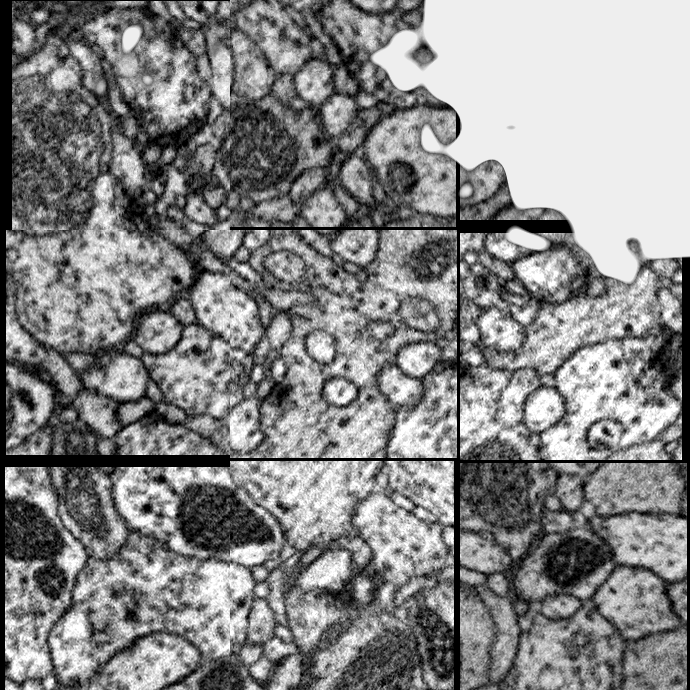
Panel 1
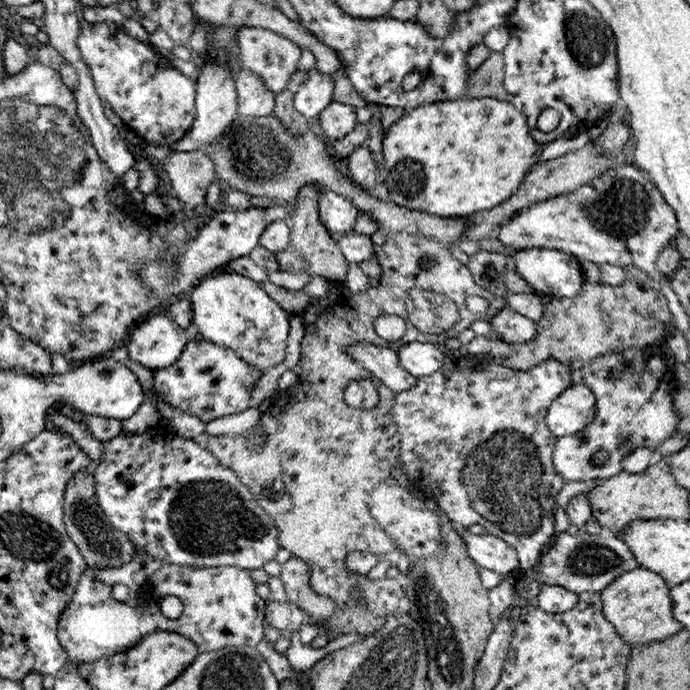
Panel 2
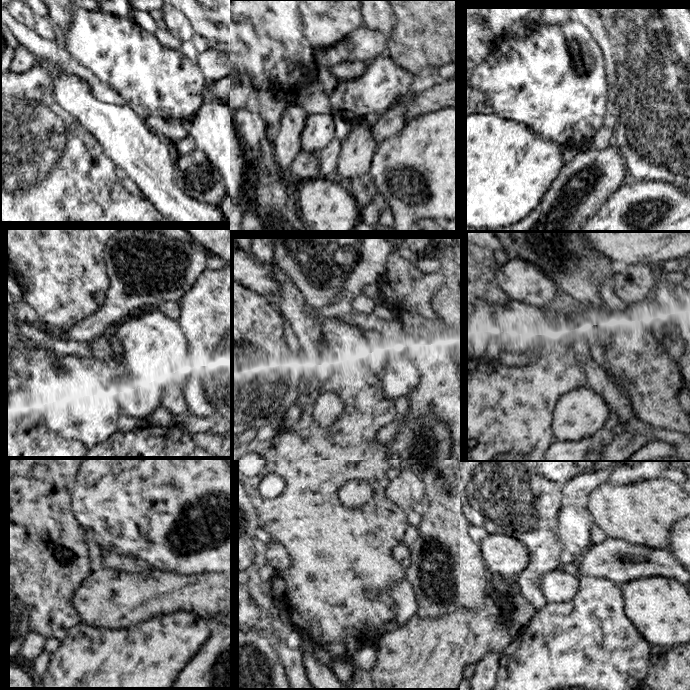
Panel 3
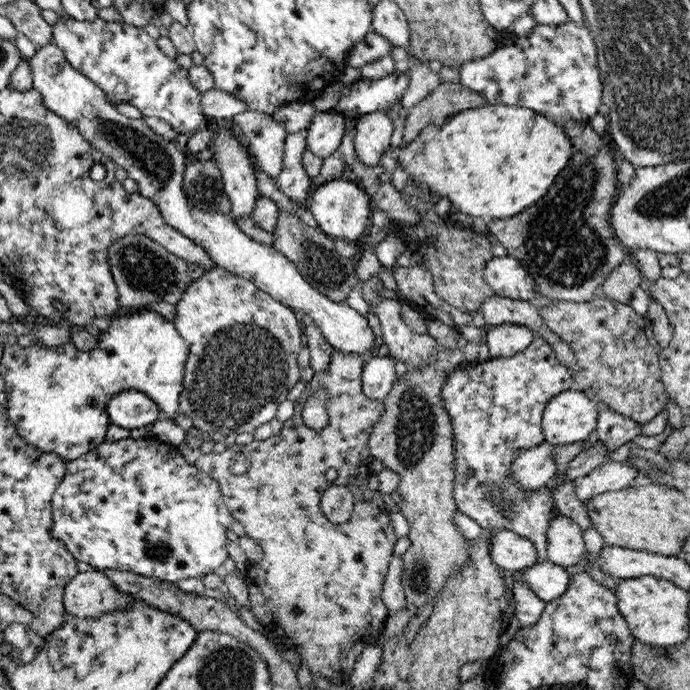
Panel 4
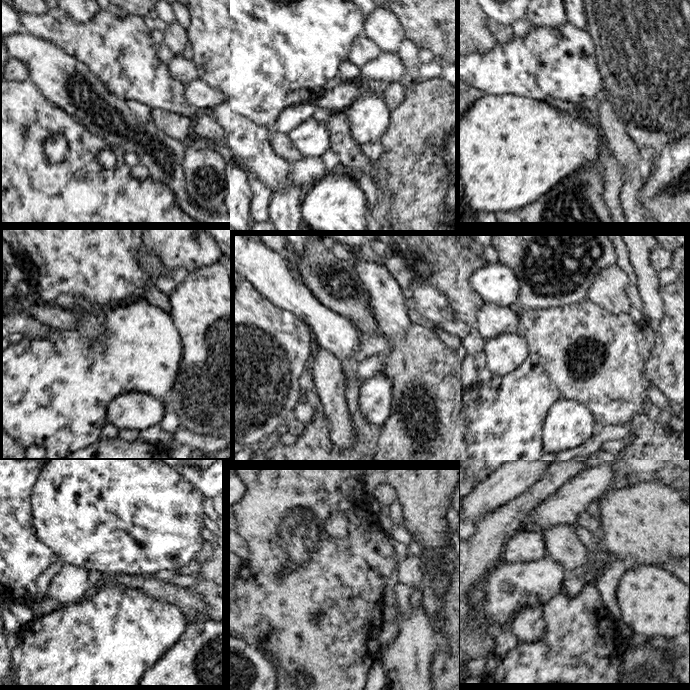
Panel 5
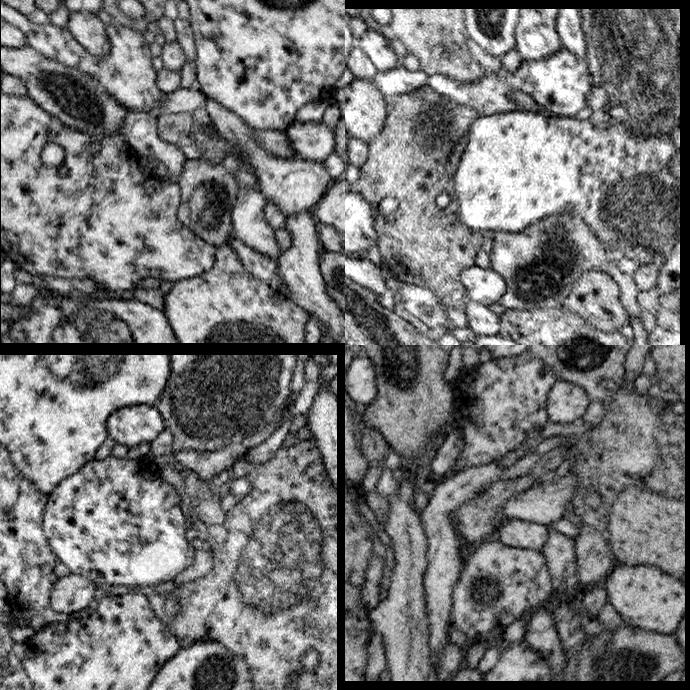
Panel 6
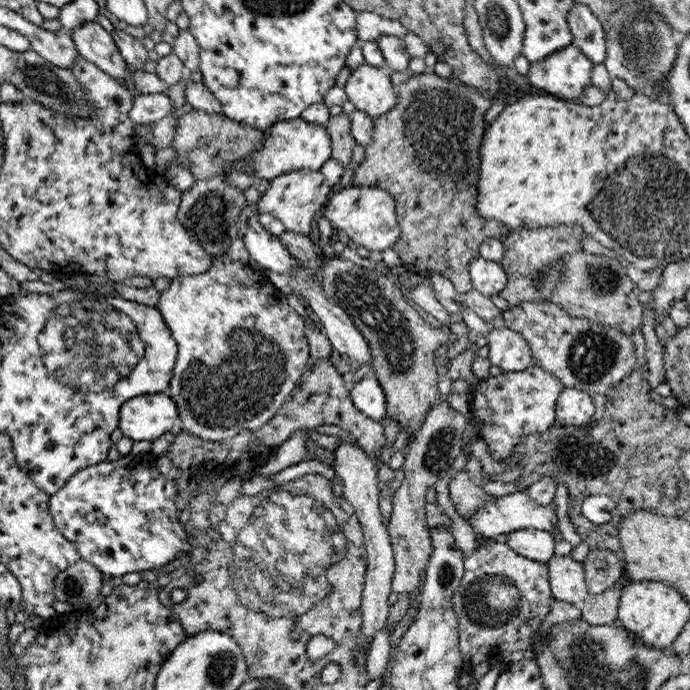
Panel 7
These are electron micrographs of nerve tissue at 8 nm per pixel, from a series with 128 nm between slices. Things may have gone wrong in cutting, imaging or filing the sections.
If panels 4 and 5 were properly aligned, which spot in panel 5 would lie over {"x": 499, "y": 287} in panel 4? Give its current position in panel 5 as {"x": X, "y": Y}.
{"x": 497, "y": 296}

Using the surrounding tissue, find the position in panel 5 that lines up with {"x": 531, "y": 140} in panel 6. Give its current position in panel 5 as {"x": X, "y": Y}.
{"x": 542, "y": 121}

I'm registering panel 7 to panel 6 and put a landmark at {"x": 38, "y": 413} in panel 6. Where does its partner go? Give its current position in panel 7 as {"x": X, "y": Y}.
{"x": 47, "y": 404}

